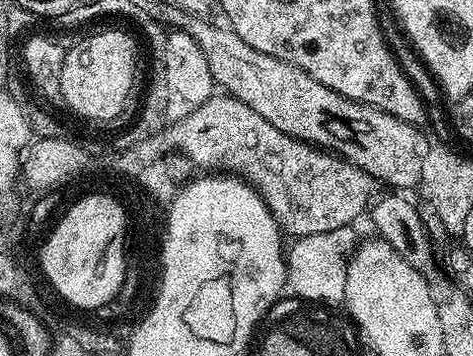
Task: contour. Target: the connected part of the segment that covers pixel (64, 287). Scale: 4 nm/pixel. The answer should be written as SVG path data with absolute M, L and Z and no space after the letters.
M87 198L85 202L69 210L63 211L58 218L60 227L54 228L52 242L44 250L44 278L53 286L60 298L70 304L80 302L77 307L80 312L96 310L108 301L115 299L123 282L120 280L120 229L124 226L120 210L116 202L109 202L108 198Z

